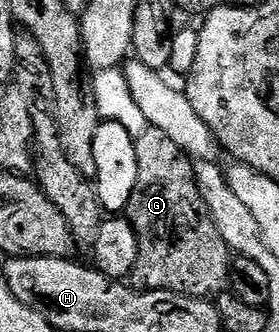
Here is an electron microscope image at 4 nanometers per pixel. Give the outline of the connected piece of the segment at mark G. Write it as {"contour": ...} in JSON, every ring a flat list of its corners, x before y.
{"contour":[[148,128,135,139,137,184,125,217,137,232,137,264,130,281,140,291,168,290,190,298,211,298,228,289,233,255,221,240,197,188,188,155,165,132]]}

